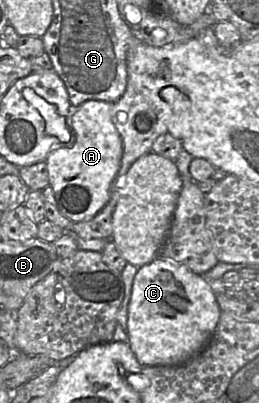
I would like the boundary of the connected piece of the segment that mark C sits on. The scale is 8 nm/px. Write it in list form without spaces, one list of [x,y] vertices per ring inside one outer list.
[[[158,257],[138,268],[128,304],[129,345],[142,366],[175,367],[200,354],[219,322],[221,310],[209,283],[185,265]]]

